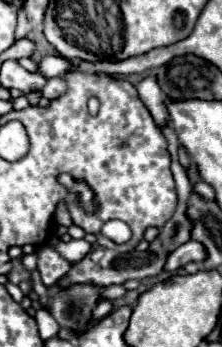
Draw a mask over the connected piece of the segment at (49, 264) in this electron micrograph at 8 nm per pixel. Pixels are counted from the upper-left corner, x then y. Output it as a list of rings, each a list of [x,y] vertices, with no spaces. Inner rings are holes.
[[[45,246],[37,252],[37,270],[41,274],[41,280],[45,286],[53,286],[61,276],[69,272],[69,262],[63,260],[53,248]]]

